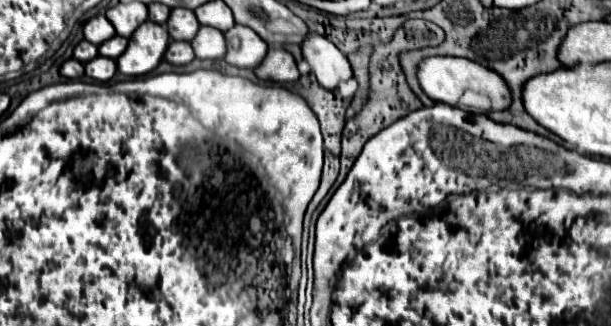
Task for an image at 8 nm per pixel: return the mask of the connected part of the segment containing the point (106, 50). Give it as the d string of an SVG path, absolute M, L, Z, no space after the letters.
M115 35L115 37L111 37L109 41L105 41L105 43L99 47L99 55L103 55L103 57L111 57L111 59L117 59L117 57L125 51L125 47L127 47L127 39Z

